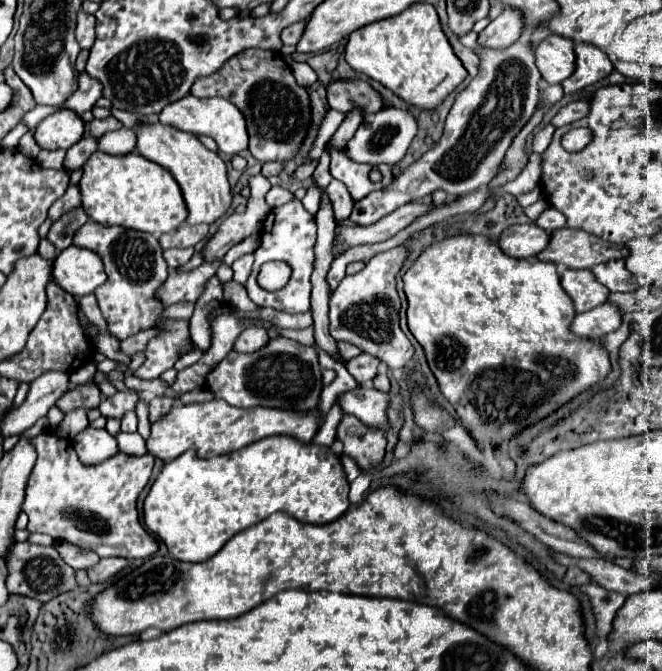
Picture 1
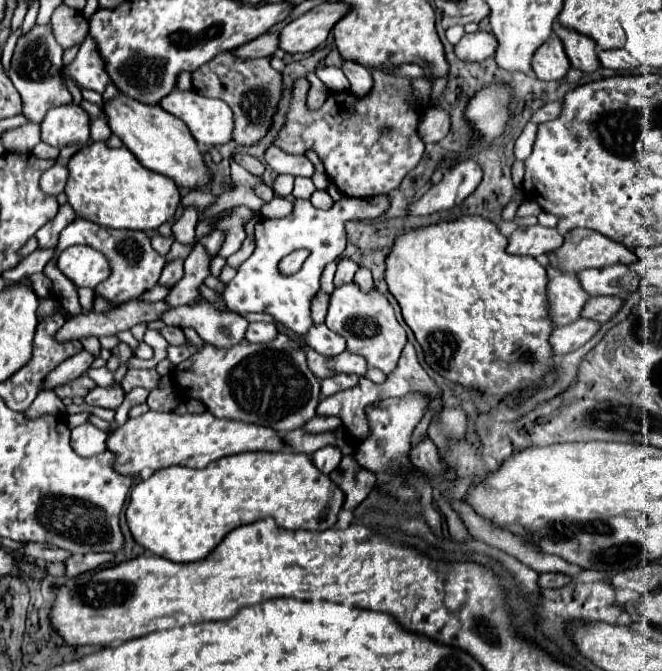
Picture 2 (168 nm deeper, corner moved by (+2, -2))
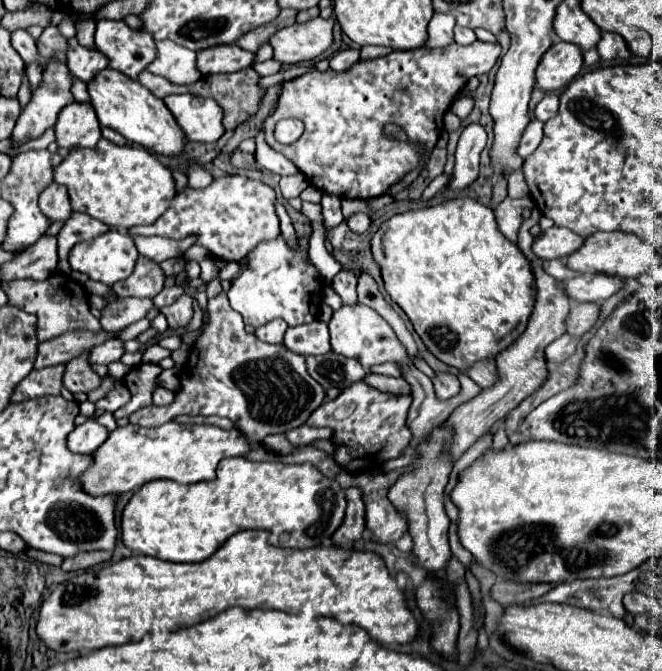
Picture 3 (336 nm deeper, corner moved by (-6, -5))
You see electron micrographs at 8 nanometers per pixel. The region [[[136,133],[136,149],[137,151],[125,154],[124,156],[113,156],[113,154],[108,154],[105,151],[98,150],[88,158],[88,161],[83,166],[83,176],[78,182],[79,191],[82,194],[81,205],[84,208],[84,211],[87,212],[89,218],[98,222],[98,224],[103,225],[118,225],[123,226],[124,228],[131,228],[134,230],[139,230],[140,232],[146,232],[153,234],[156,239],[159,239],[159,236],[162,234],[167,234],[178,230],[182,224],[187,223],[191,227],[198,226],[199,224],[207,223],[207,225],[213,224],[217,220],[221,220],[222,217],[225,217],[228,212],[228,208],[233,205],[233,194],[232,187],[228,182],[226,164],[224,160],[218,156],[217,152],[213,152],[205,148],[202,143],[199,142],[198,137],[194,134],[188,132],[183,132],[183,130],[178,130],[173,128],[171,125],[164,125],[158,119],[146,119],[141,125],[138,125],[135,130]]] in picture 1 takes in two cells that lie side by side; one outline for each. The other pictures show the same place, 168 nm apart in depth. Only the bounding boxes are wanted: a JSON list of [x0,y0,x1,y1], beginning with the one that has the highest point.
[[135,119,233,225],[78,150,188,239]]

